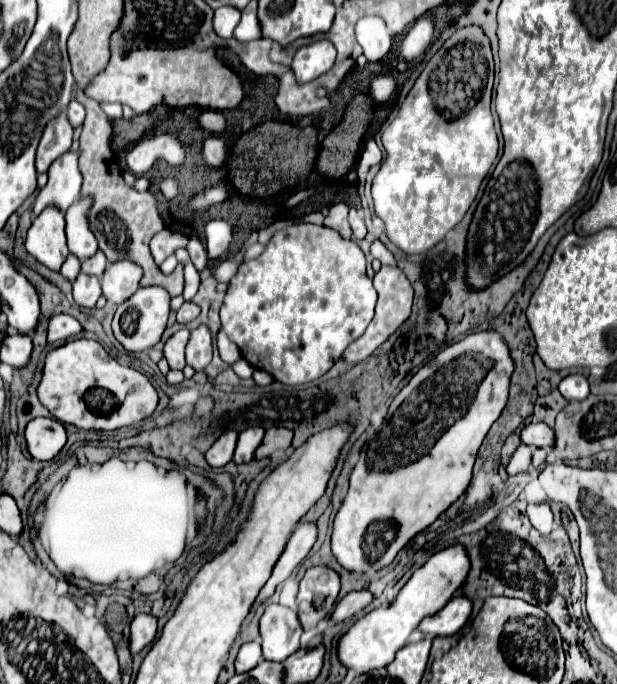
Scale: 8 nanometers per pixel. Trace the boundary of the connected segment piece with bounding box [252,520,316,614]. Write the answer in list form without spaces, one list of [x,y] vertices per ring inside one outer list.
[[[302,520],[302,522],[296,526],[296,530],[292,532],[290,540],[286,542],[286,548],[284,548],[282,556],[278,558],[278,562],[274,564],[274,570],[272,570],[268,582],[262,586],[262,592],[260,592],[260,596],[256,598],[256,602],[254,602],[254,606],[252,606],[252,614],[256,612],[256,608],[258,608],[266,598],[270,598],[270,596],[274,594],[276,586],[278,586],[282,580],[286,580],[286,578],[292,574],[292,570],[306,558],[306,554],[310,552],[310,548],[312,548],[314,542],[316,542],[316,524]]]

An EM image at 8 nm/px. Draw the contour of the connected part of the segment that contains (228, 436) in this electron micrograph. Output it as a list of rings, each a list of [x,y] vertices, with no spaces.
[[[230,430],[230,432],[224,432],[214,444],[212,448],[206,452],[206,460],[210,466],[214,468],[220,468],[224,464],[228,464],[234,456],[234,448],[236,448],[236,438],[238,438],[238,432]]]

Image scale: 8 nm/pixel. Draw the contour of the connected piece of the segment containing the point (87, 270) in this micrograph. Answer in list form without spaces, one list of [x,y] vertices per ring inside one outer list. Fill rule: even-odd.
[[[98,250],[94,256],[90,256],[90,260],[82,260],[82,272],[84,274],[94,274],[94,276],[102,276],[104,268],[106,268],[108,260],[106,256]]]

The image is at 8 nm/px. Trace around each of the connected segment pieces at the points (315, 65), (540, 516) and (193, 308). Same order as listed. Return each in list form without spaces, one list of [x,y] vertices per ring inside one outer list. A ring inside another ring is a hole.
[[[316,40],[296,50],[292,60],[292,70],[300,84],[318,78],[322,72],[330,70],[336,58],[336,48],[330,40]]]
[[[546,502],[528,504],[528,518],[542,536],[548,536],[552,532],[552,512]]]
[[[184,302],[184,304],[180,306],[176,318],[178,318],[180,324],[188,324],[188,322],[192,322],[194,318],[198,318],[198,314],[200,314],[200,306],[198,306],[198,304],[194,304],[194,302]]]

